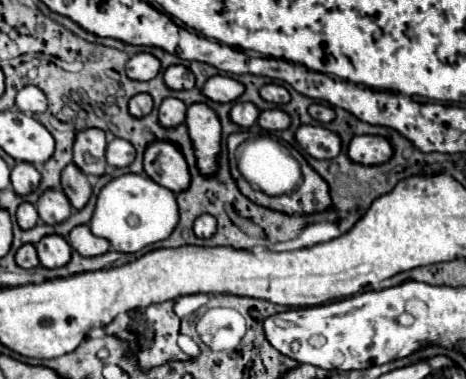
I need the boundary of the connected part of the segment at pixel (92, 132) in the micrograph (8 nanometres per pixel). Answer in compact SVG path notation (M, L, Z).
M83 129L75 135L73 143L73 163L87 175L103 175L105 173L105 131L101 129Z

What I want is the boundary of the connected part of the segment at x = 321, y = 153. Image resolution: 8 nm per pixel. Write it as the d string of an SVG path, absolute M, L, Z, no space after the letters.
M301 125L295 133L299 147L315 159L335 159L341 151L341 137L325 127Z

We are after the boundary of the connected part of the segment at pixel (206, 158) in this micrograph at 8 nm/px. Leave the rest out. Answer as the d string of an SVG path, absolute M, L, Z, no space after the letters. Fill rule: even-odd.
M193 103L187 109L185 123L189 127L201 173L213 173L213 169L217 169L217 153L221 145L221 125L217 113L207 103Z

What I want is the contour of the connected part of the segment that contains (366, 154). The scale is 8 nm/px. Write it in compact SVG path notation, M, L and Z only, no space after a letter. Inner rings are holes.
M357 135L349 145L349 157L361 165L381 165L389 161L393 147L381 135Z

